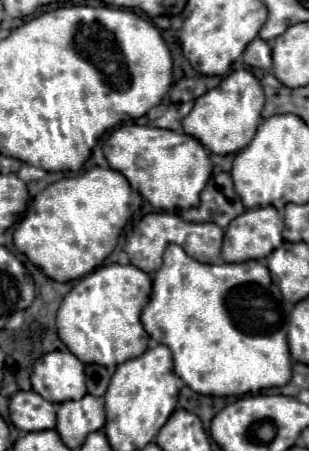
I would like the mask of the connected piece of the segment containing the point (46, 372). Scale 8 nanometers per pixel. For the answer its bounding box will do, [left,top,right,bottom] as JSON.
[31,351,87,403]

